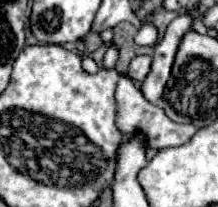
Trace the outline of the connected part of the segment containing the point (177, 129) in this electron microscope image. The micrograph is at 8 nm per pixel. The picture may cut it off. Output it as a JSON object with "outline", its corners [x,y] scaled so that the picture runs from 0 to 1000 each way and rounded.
{"outline":[[[583,367],[546,377],[537,444],[528,444],[528,493],[537,493],[537,618],[564,657],[564,686],[592,676],[592,657],[610,657],[610,638],[665,638],[665,657],[683,657],[683,715],[739,725],[739,715],[775,715],[775,705],[830,705],[904,638],[904,618],[885,599],[812,599],[812,589],[775,580],[757,560],[748,522],[674,493],[656,473],[647,435]]]}

